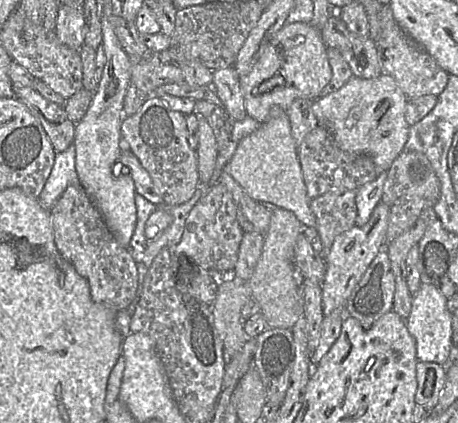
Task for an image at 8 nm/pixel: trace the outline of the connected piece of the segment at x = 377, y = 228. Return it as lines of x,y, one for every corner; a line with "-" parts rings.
379,202
366,224
338,235
330,249
325,250
326,273
321,283
322,307
325,316
345,303
376,255
386,248
386,233
389,222
389,207

